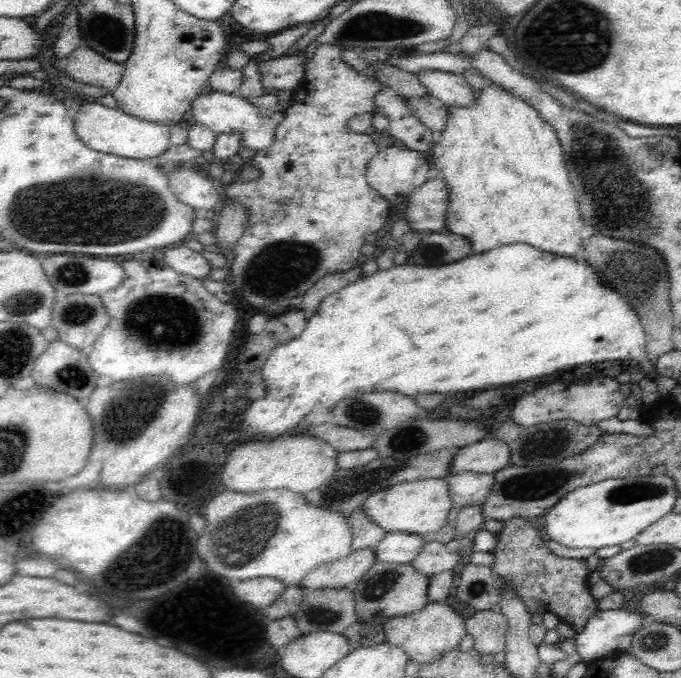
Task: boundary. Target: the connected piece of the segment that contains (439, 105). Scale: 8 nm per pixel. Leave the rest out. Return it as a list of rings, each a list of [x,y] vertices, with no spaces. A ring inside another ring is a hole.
[[[432,95],[424,96],[424,98],[408,98],[401,96],[410,109],[418,115],[422,124],[434,132],[443,132],[448,122],[448,111],[446,105],[438,98]]]

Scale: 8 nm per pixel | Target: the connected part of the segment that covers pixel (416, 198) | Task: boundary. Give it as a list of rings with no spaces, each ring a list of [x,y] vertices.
[[[435,174],[408,196],[404,216],[415,231],[440,232],[445,227],[449,188]]]

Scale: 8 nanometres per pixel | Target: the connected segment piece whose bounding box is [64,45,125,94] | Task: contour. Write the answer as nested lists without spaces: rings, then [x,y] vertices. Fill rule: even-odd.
[[[82,45],[76,49],[65,59],[65,75],[84,84],[105,88],[109,94],[116,90],[125,70],[124,65],[108,60],[86,46]]]

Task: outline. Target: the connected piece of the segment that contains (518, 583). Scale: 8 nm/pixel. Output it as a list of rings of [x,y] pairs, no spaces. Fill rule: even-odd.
[[[511,518],[505,521],[500,534],[496,535],[498,542],[496,546],[491,550],[494,555],[491,569],[495,575],[496,580],[505,580],[507,584],[513,586],[514,592],[518,595],[518,598],[527,606],[530,614],[537,612],[536,606],[543,604],[545,608],[548,608],[548,613],[554,613],[557,615],[562,623],[570,624],[572,632],[578,633],[583,628],[589,618],[592,618],[596,612],[598,612],[598,600],[592,597],[591,587],[588,585],[588,577],[592,572],[588,569],[585,559],[570,559],[558,557],[546,545],[544,545],[544,539],[542,538],[542,527],[539,530],[538,522],[539,518]]]

